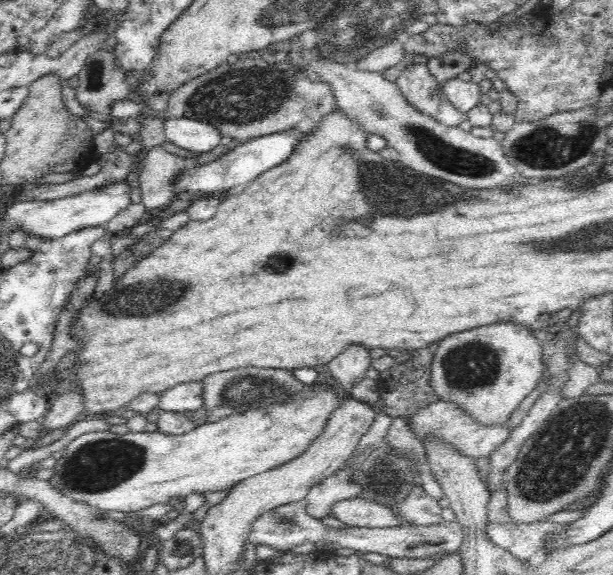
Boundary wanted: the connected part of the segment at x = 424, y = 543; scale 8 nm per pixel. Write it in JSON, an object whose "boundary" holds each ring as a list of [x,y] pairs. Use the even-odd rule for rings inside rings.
{"boundary":[[[296,502],[277,507],[276,510],[267,512],[253,524],[248,534],[248,540],[255,545],[268,545],[277,550],[290,550],[294,545],[301,543],[324,543],[335,545],[336,548],[348,547],[356,551],[368,553],[381,553],[389,557],[412,557],[422,559],[432,557],[436,553],[452,554],[462,545],[464,534],[458,521],[442,521],[442,524],[432,526],[402,526],[384,527],[380,529],[358,528],[341,526],[330,521],[319,521],[305,513],[303,502]]]}

